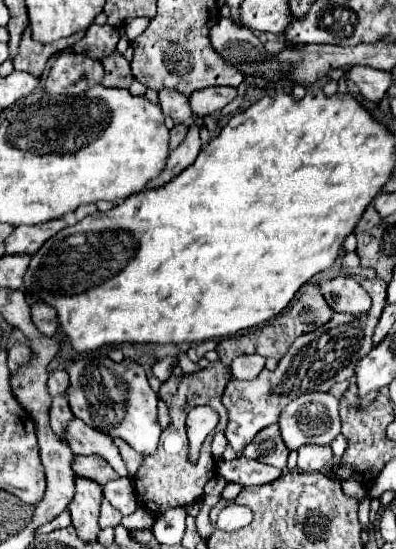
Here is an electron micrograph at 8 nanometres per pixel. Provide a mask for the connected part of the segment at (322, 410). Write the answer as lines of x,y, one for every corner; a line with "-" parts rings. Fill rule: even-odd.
310,391
296,397
292,403
284,407
278,420
282,439
288,449
298,449
306,443
314,445
330,445
340,435
340,417
338,417
338,399
328,393

